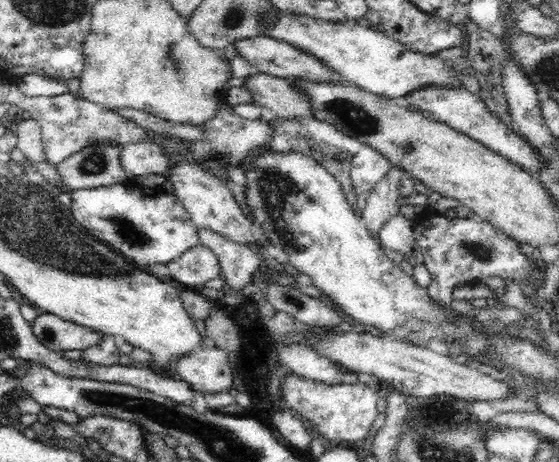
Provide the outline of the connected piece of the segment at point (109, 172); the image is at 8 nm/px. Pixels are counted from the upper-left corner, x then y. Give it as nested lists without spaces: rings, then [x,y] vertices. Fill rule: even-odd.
[[[94,141],[84,145],[68,157],[60,161],[56,168],[61,176],[63,184],[72,190],[80,188],[100,188],[113,184],[126,182],[130,176],[124,172],[120,155],[122,143],[110,143],[110,141]]]

